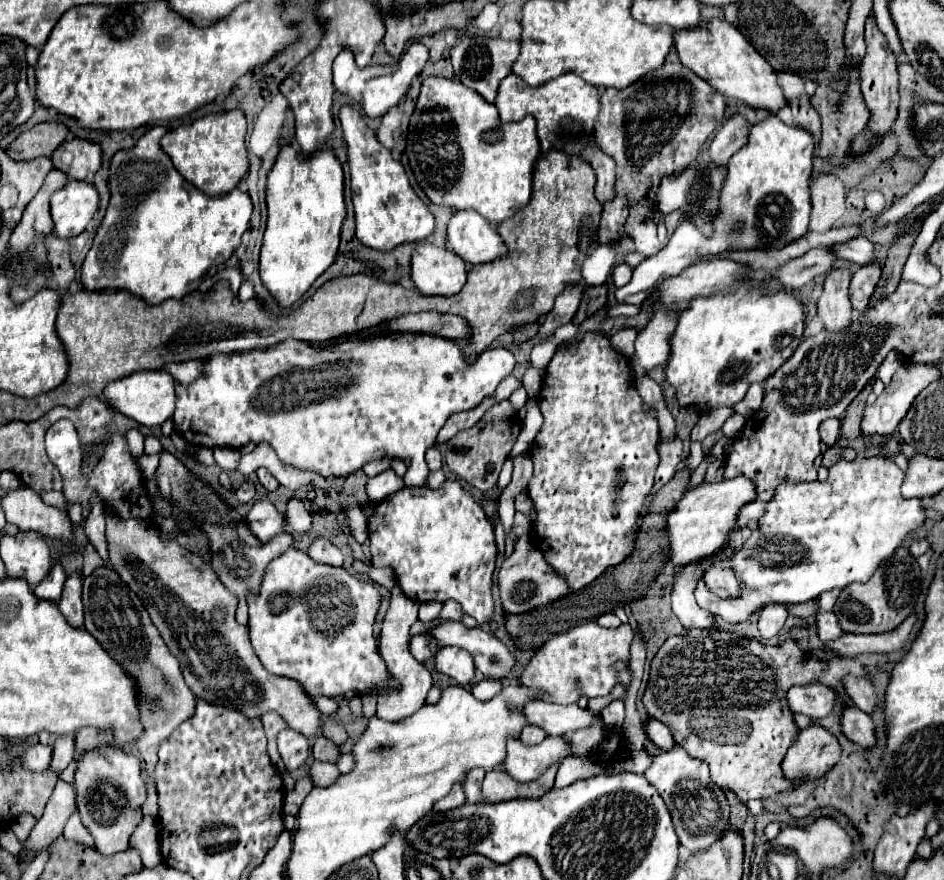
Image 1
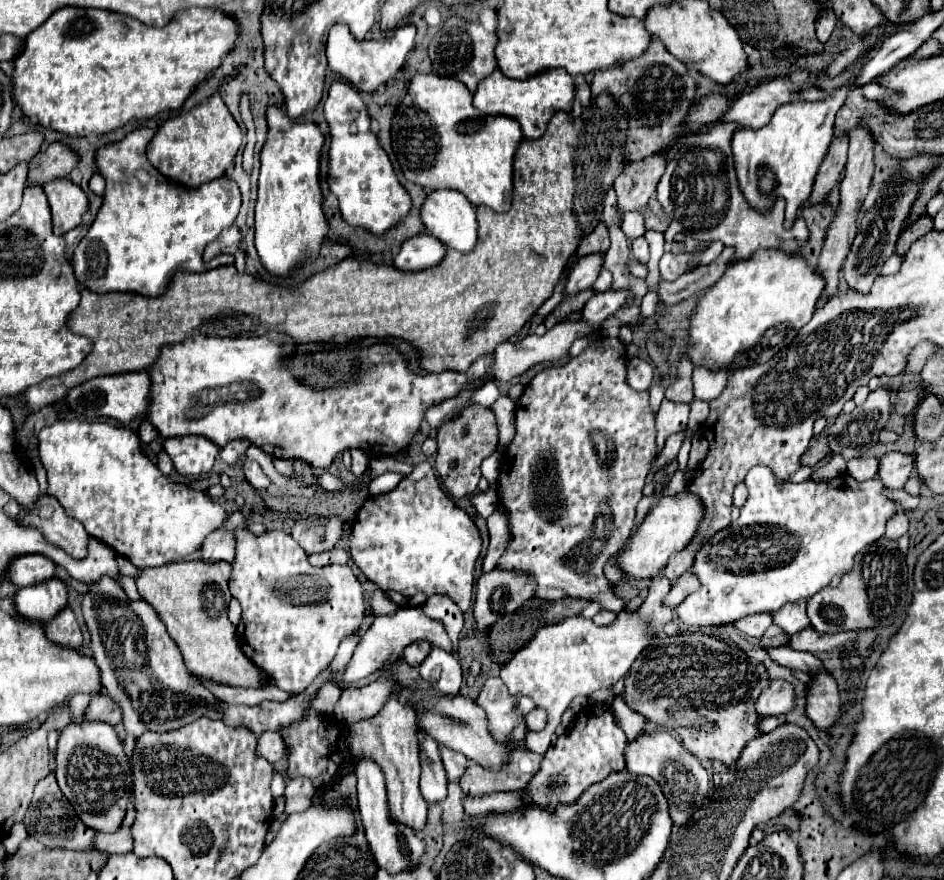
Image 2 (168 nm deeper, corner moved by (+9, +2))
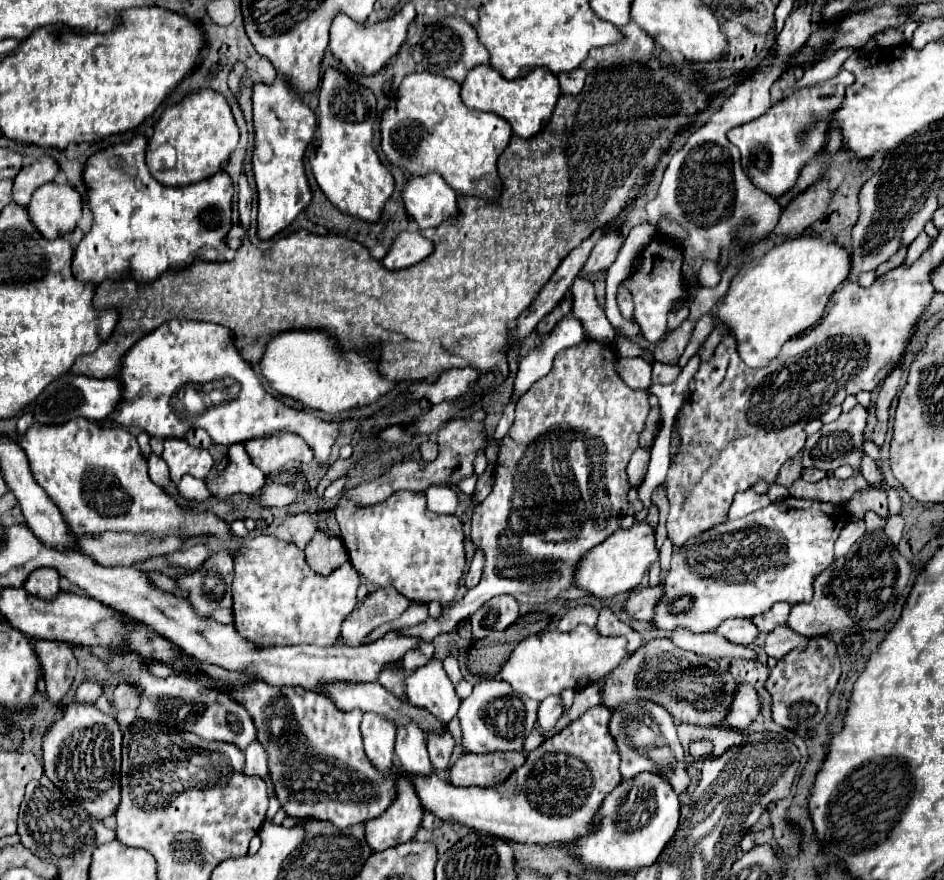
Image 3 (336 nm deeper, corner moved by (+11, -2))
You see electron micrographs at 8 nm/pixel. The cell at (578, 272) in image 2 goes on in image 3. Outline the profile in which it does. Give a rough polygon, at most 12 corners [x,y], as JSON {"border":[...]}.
{"border":[[620,230],[594,246],[582,272],[608,270],[622,242]]}

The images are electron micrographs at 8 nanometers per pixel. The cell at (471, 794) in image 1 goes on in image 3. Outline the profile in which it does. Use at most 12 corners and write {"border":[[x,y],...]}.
{"border":[[428,734],[434,772],[444,772],[454,748],[452,734]]}

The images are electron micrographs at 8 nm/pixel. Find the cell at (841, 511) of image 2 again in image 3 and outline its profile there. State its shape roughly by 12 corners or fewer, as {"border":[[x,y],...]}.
{"border":[[788,496],[690,538],[652,624],[712,632],[814,596],[848,524]]}

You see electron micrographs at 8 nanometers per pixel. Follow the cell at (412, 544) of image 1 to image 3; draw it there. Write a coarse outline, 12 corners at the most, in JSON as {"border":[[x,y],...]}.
{"border":[[398,490],[336,508],[352,566],[410,602],[448,606],[462,522]]}

